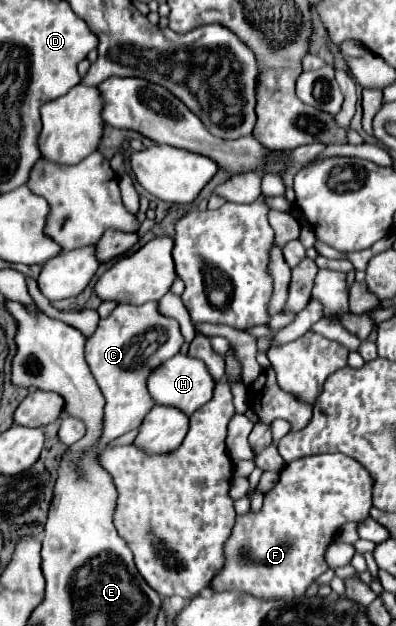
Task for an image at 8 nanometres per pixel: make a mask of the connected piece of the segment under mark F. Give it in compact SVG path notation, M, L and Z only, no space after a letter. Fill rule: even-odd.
M345 454L305 456L287 464L279 474L279 482L269 492L265 492L263 508L259 512L249 510L247 514L237 516L235 528L227 538L227 544L223 544L225 564L211 580L211 590L247 592L257 598L275 600L303 596L309 584L329 568L325 562L325 552L329 544L333 544L339 528L347 522L369 518L373 484L375 480L371 480L367 468Z

